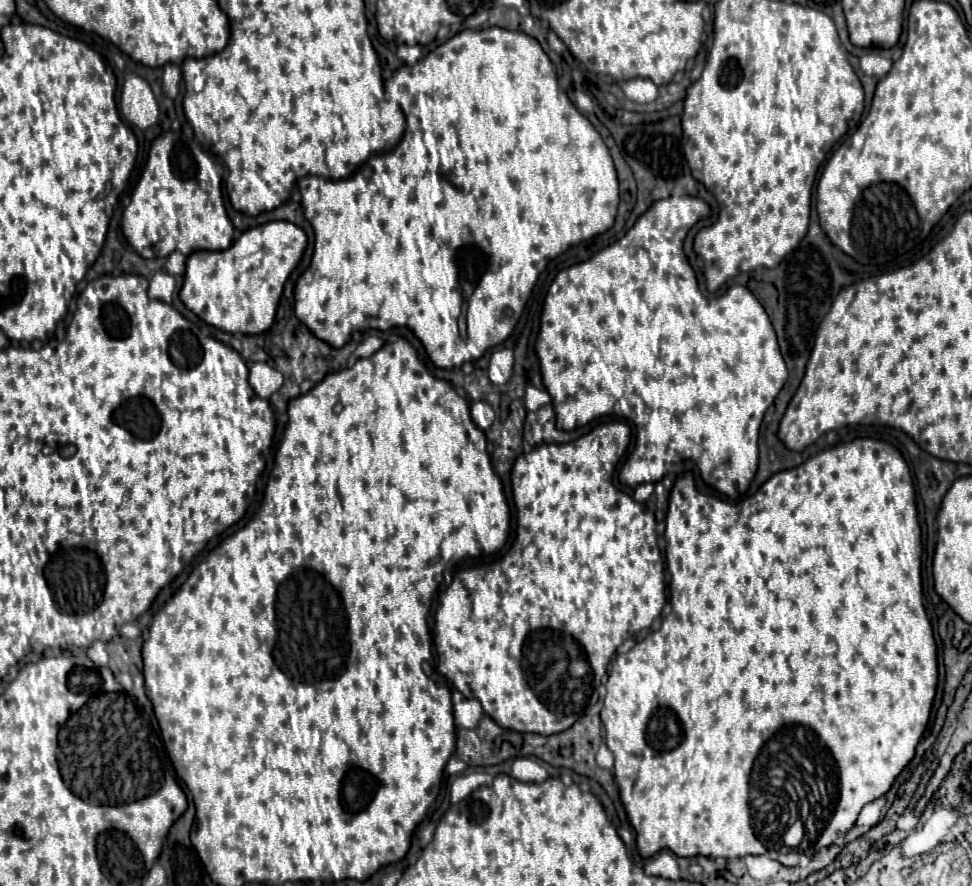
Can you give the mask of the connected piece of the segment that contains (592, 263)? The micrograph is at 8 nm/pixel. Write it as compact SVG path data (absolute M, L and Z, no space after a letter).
M668 197L662 201L656 201L636 223L634 227L614 245L602 249L594 257L590 257L584 263L578 263L574 267L568 267L560 271L550 285L544 301L544 321L540 321L540 333L536 341L536 353L540 359L540 371L544 385L552 397L554 411L556 411L556 425L558 429L572 431L576 427L584 427L594 419L600 419L604 415L622 417L628 419L630 425L636 429L636 453L630 453L626 465L620 469L620 483L628 487L638 487L642 483L658 483L664 479L674 467L680 471L692 471L698 473L700 479L716 489L718 493L726 495L728 499L736 501L740 499L746 489L750 487L756 471L758 471L758 433L764 419L766 409L774 403L776 395L784 387L788 379L786 363L780 355L780 347L776 341L776 333L772 331L772 323L764 311L764 307L758 303L758 299L742 285L730 287L720 299L706 299L696 283L696 275L684 255L684 237L686 233L700 221L710 217L710 207L698 199L698 197Z

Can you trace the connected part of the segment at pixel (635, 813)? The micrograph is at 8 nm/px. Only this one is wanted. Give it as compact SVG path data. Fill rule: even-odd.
M856 439L852 443L838 443L835 446L823 450L820 455L808 459L804 465L796 467L796 469L788 469L788 471L780 471L776 475L772 475L758 493L754 493L752 497L740 501L740 503L728 503L722 501L714 495L704 495L704 493L696 493L696 485L690 473L682 475L676 479L672 493L670 493L670 509L666 515L666 528L664 538L666 540L665 558L666 569L670 572L671 582L669 584L671 597L670 603L672 609L670 615L662 621L658 631L652 631L646 635L646 639L638 641L628 653L618 653L616 663L612 665L612 673L608 675L608 683L606 683L606 697L604 697L604 707L602 707L602 725L606 731L606 745L614 755L614 779L618 783L620 789L620 799L624 803L628 821L634 831L636 839L636 847L638 853L648 859L652 855L656 855L662 849L670 849L674 855L678 857L710 857L710 859L736 859L736 857L746 857L746 855L766 855L772 861L780 861L786 867L796 867L800 863L800 857L812 857L818 851L828 849L836 839L838 833L848 833L862 807L872 803L874 799L880 799L888 793L888 789L892 787L894 779L902 773L902 769L914 759L916 755L916 747L926 731L928 719L930 719L930 711L932 711L932 703L934 703L934 695L936 695L936 683L938 683L938 661L936 661L936 641L934 641L934 633L932 633L932 625L926 617L926 609L922 605L922 577L920 577L920 557L922 557L922 545L920 545L920 525L918 525L918 513L916 513L916 499L914 499L914 485L912 485L912 477L908 471L906 461L902 459L902 455L888 443L882 441L874 441L874 439ZM794 823L802 825L802 835L800 835L800 843L794 843L796 839L788 839L788 831L792 829Z

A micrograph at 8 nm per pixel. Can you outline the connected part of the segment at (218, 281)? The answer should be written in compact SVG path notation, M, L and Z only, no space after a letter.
M288 221L248 229L226 251L196 251L188 257L180 299L202 321L220 331L260 335L272 327L282 289L304 249L306 233Z

